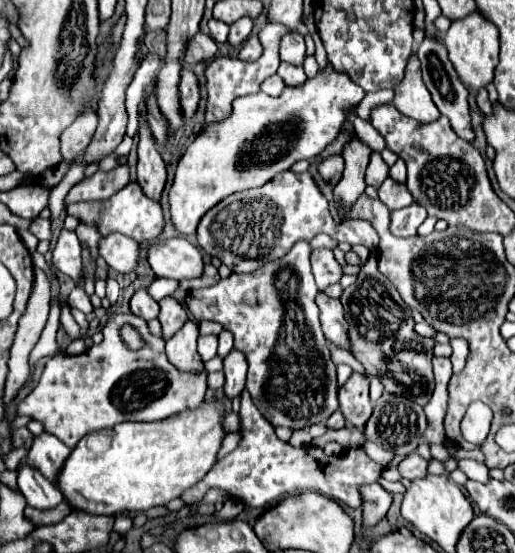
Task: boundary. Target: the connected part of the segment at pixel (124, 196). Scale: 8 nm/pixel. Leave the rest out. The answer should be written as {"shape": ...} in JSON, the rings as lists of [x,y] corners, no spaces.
{"shape":[[[129,183],[125,189],[121,189],[121,193],[115,193],[107,201],[87,201],[87,203],[83,201],[83,203],[69,205],[67,213],[77,217],[81,223],[95,225],[103,237],[107,237],[111,233],[123,233],[123,235],[139,241],[139,243],[157,239],[161,235],[161,231],[163,231],[163,225],[165,225],[159,203],[147,199],[143,195],[139,183]]]}

